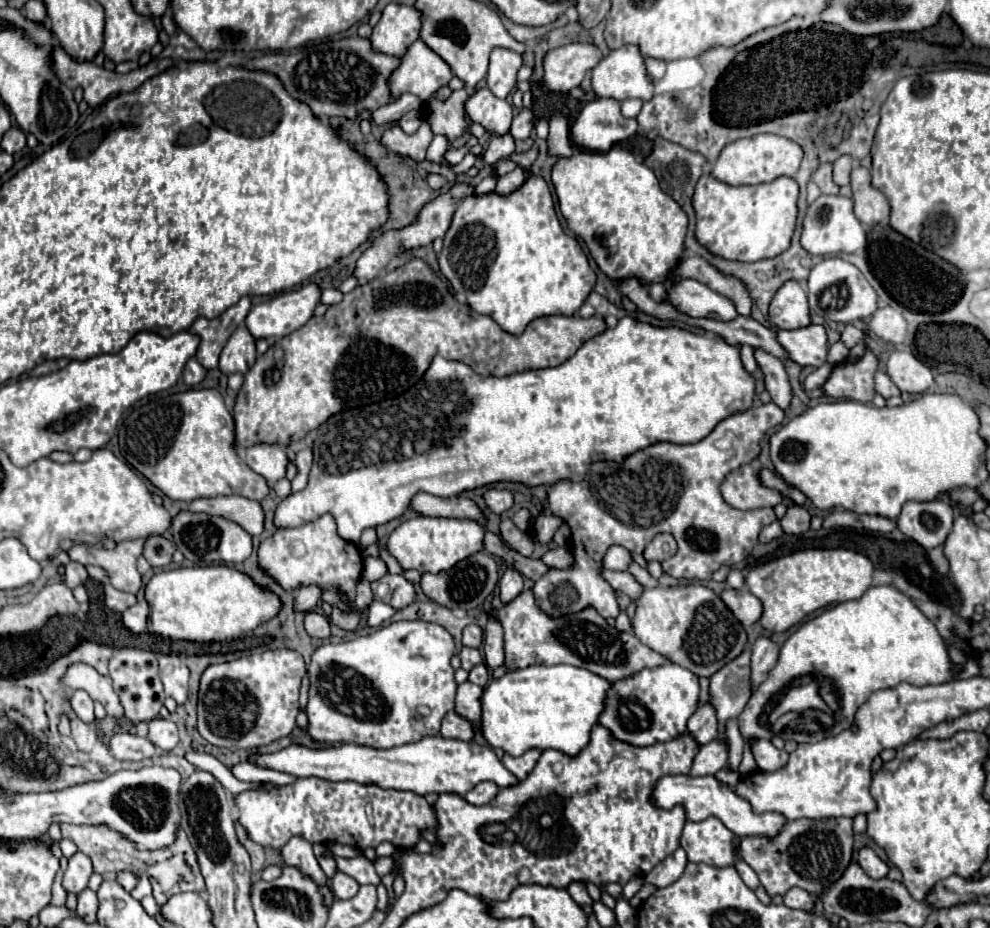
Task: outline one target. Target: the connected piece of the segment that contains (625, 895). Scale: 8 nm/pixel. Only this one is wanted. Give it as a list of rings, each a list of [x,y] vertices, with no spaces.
[[[630,879],[624,887],[622,887],[622,893],[620,893],[620,899],[630,899],[636,895],[636,891],[644,885],[642,879]]]

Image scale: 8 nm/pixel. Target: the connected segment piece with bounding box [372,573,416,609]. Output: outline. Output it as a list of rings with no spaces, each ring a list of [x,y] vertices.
[[[386,573],[372,587],[376,587],[378,583],[388,583],[390,585],[390,601],[388,603],[394,609],[404,609],[406,605],[410,605],[416,599],[414,585],[410,581],[406,581],[402,575],[390,575],[390,573]]]

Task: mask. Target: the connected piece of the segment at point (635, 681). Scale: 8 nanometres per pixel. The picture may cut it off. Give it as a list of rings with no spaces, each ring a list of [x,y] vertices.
[[[676,663],[658,665],[658,669],[642,669],[610,685],[606,691],[606,709],[602,717],[598,717],[598,723],[610,729],[612,737],[634,747],[666,743],[686,731],[686,721],[698,705],[698,693],[698,677]]]

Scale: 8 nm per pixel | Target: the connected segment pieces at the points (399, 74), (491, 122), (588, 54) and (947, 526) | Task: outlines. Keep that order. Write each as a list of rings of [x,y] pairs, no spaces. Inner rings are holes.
[[[418,39],[406,49],[404,57],[400,57],[398,69],[390,73],[390,95],[398,99],[402,93],[412,93],[426,101],[450,79],[450,67]]]
[[[476,89],[466,101],[466,113],[472,121],[480,123],[492,135],[504,135],[510,131],[512,105],[506,99],[498,99],[490,89]]]
[[[570,43],[550,49],[542,59],[542,87],[556,93],[568,93],[580,85],[580,81],[600,59],[602,53],[598,47],[584,43]]]
[[[910,501],[898,517],[898,529],[924,549],[934,549],[946,541],[952,529],[952,519],[954,515],[948,501]]]

